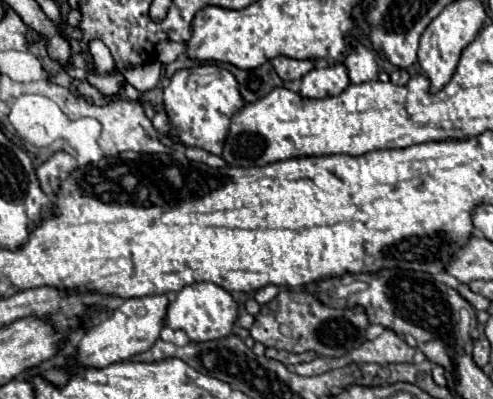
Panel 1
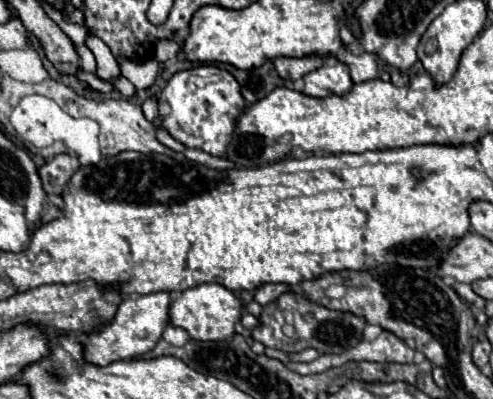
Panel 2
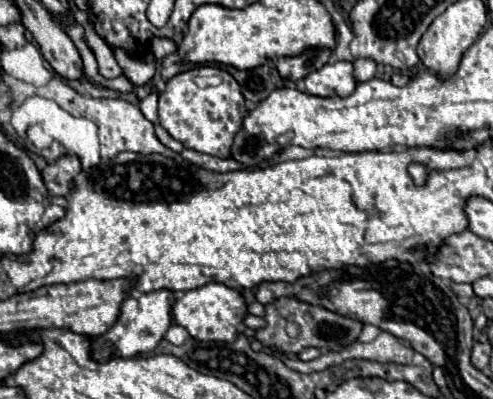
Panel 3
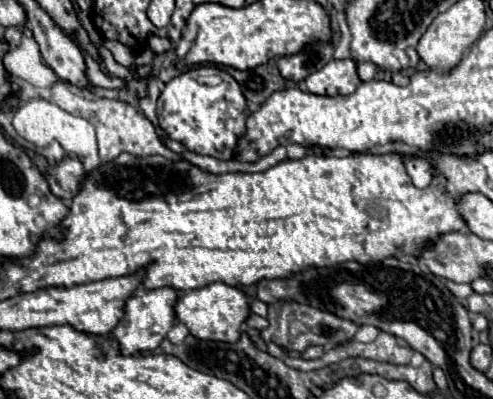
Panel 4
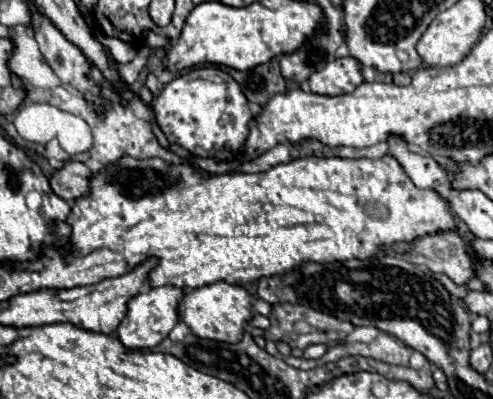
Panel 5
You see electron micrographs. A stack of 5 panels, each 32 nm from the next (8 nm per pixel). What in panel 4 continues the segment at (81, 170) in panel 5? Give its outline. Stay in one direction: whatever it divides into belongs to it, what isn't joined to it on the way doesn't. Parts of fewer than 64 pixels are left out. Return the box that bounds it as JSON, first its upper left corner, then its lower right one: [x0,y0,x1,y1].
[46,158,86,202]

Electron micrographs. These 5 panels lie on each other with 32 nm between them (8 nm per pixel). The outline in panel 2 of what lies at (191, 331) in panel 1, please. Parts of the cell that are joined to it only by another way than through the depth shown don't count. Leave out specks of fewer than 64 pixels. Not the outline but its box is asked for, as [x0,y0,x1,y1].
[170,284,242,340]

